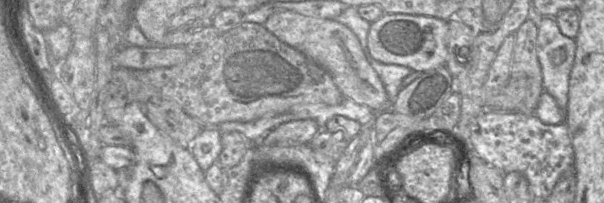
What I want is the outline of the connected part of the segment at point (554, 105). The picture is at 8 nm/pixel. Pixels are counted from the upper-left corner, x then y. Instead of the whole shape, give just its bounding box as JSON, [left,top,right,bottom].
[534,17,576,125]

